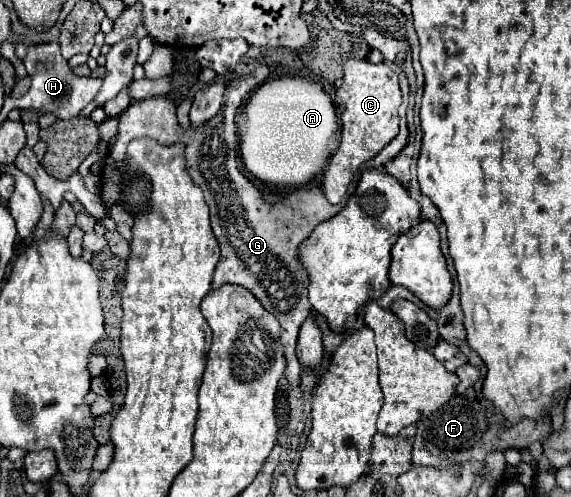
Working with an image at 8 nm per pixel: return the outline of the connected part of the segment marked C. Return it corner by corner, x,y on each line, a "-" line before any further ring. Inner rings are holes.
350,58
344,62
342,86
336,90
338,102
342,104
342,140
336,154
330,158
324,172
324,194
330,204
340,204
356,170
374,158
390,140
398,134
398,106
400,86
398,76
388,64
372,64
368,60

